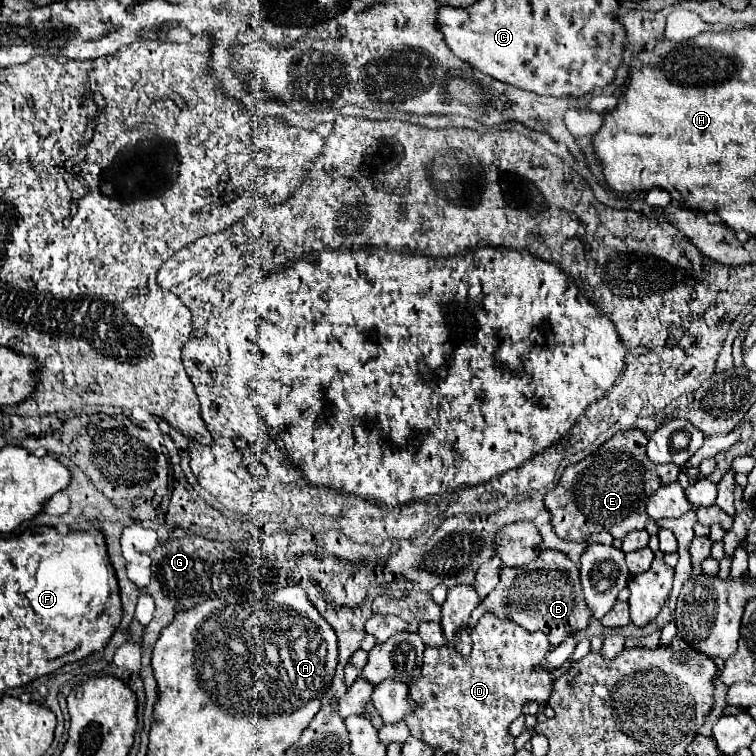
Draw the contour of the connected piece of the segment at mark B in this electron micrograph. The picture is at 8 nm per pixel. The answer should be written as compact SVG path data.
M555 549L541 551L539 559L531 561L529 565L503 567L499 585L479 603L479 607L475 607L469 625L475 625L485 611L493 611L499 619L511 619L527 631L547 633L549 643L555 643L555 647L569 633L585 629L593 619L593 613L583 597L579 567L567 555Z

